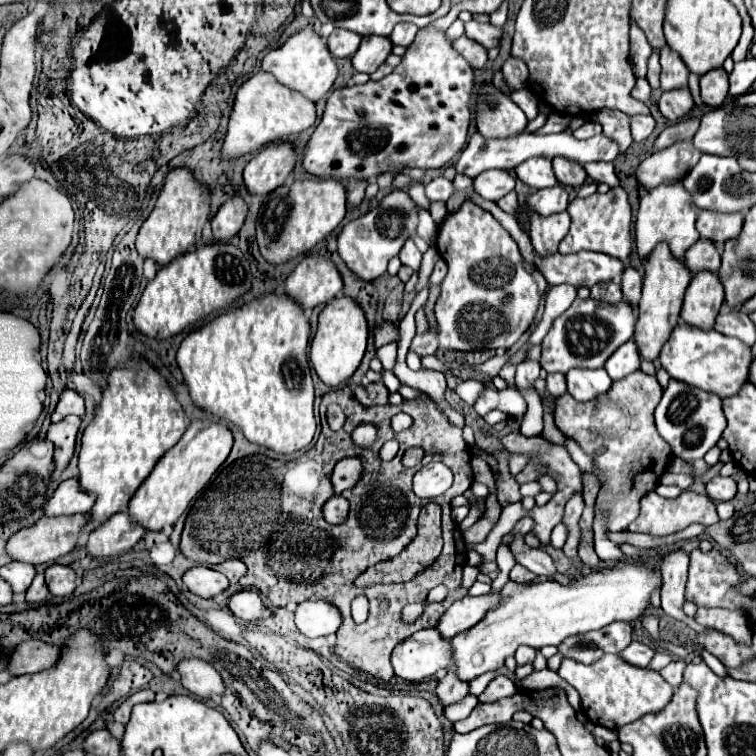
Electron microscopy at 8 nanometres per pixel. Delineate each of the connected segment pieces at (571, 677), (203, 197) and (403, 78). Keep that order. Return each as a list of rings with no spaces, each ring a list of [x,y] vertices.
[[[605,655],[593,665],[563,659],[559,675],[579,691],[581,707],[589,721],[613,731],[621,729],[631,721],[637,721],[645,713],[661,711],[673,697],[673,687],[657,671],[633,669],[633,665],[625,665],[619,655]]]
[[[173,169],[165,179],[163,191],[159,193],[153,213],[139,229],[135,249],[143,259],[153,259],[157,269],[163,269],[173,259],[181,257],[181,253],[187,253],[191,251],[191,247],[195,247],[207,221],[209,221],[207,187],[201,187],[187,169]]]
[[[425,27],[417,33],[415,43],[403,55],[401,65],[381,81],[369,81],[365,85],[351,85],[331,93],[327,99],[321,123],[315,127],[305,147],[301,165],[307,173],[319,179],[375,179],[383,173],[397,175],[403,169],[443,169],[455,161],[455,157],[467,145],[467,133],[471,125],[471,93],[475,85],[473,67],[455,51],[445,33]]]

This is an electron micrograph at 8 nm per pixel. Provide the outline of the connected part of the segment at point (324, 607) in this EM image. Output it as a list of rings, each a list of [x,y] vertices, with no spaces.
[[[303,601],[297,605],[295,625],[309,639],[325,637],[339,629],[341,613],[327,601]]]

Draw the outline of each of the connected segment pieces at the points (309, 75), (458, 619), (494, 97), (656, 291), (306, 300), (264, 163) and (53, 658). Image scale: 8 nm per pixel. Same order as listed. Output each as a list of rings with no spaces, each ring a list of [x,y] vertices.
[[[311,29],[299,31],[297,35],[287,39],[287,43],[283,47],[269,51],[263,57],[261,69],[271,73],[281,85],[303,93],[303,97],[307,97],[311,103],[317,103],[333,87],[335,77],[337,77],[337,65],[335,65],[335,59],[327,51],[325,39],[321,39]]]
[[[481,595],[481,597],[463,597],[455,601],[439,619],[435,629],[447,641],[451,641],[457,633],[477,625],[493,605],[497,605],[499,595]]]
[[[481,85],[477,91],[477,129],[485,139],[507,139],[525,133],[525,113],[501,89]]]
[[[659,243],[645,261],[645,277],[643,277],[643,297],[639,303],[639,319],[635,325],[635,343],[637,351],[643,359],[655,361],[661,351],[661,343],[669,337],[673,327],[679,323],[679,311],[683,303],[685,289],[691,281],[689,269],[685,269],[683,259],[673,257],[669,253],[669,245]]]
[[[305,257],[285,281],[283,293],[291,297],[303,311],[311,311],[317,305],[331,301],[343,287],[341,275],[335,265],[323,257]]]
[[[275,143],[253,157],[245,171],[245,187],[251,195],[267,197],[277,187],[285,185],[295,167],[295,151],[291,143]]]
[[[25,641],[17,645],[11,661],[9,673],[11,675],[25,675],[25,673],[39,673],[51,669],[61,655],[61,645],[51,645],[45,641]]]

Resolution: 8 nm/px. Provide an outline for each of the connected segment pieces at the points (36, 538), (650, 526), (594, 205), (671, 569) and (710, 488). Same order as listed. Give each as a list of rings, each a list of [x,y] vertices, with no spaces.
[[[77,515],[77,517],[41,517],[31,527],[23,527],[17,533],[13,533],[9,537],[7,545],[5,545],[5,553],[13,561],[21,561],[21,563],[31,563],[31,565],[55,563],[57,557],[67,555],[77,545],[77,537],[79,537],[79,531],[85,525],[85,517],[87,515]]]
[[[653,491],[653,493],[649,493],[647,499],[643,499],[643,511],[632,522],[632,531],[635,531],[635,533],[651,533],[651,535],[669,535],[669,533],[685,529],[693,521],[697,521],[701,525],[707,525],[707,527],[715,525],[719,521],[719,515],[715,511],[715,503],[707,495],[683,491],[677,499],[665,499],[665,497],[657,495]]]
[[[617,187],[609,189],[605,195],[595,193],[587,199],[573,199],[567,207],[571,215],[571,229],[565,239],[559,244],[561,254],[576,253],[581,249],[585,251],[601,251],[621,261],[629,259],[633,237],[631,237],[631,207],[627,201],[627,193]]]
[[[673,551],[665,555],[661,563],[661,573],[663,573],[661,609],[671,619],[679,621],[689,621],[689,617],[683,613],[687,565],[689,565],[689,555],[683,551]]]
[[[715,477],[707,483],[707,495],[713,501],[731,501],[737,495],[737,483],[733,477]]]

